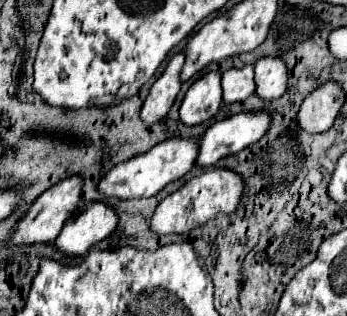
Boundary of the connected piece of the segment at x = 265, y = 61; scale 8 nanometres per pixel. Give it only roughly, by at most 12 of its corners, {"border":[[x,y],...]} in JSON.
{"border":[[279,56],[255,62],[257,94],[275,100],[287,90],[289,68]]}

